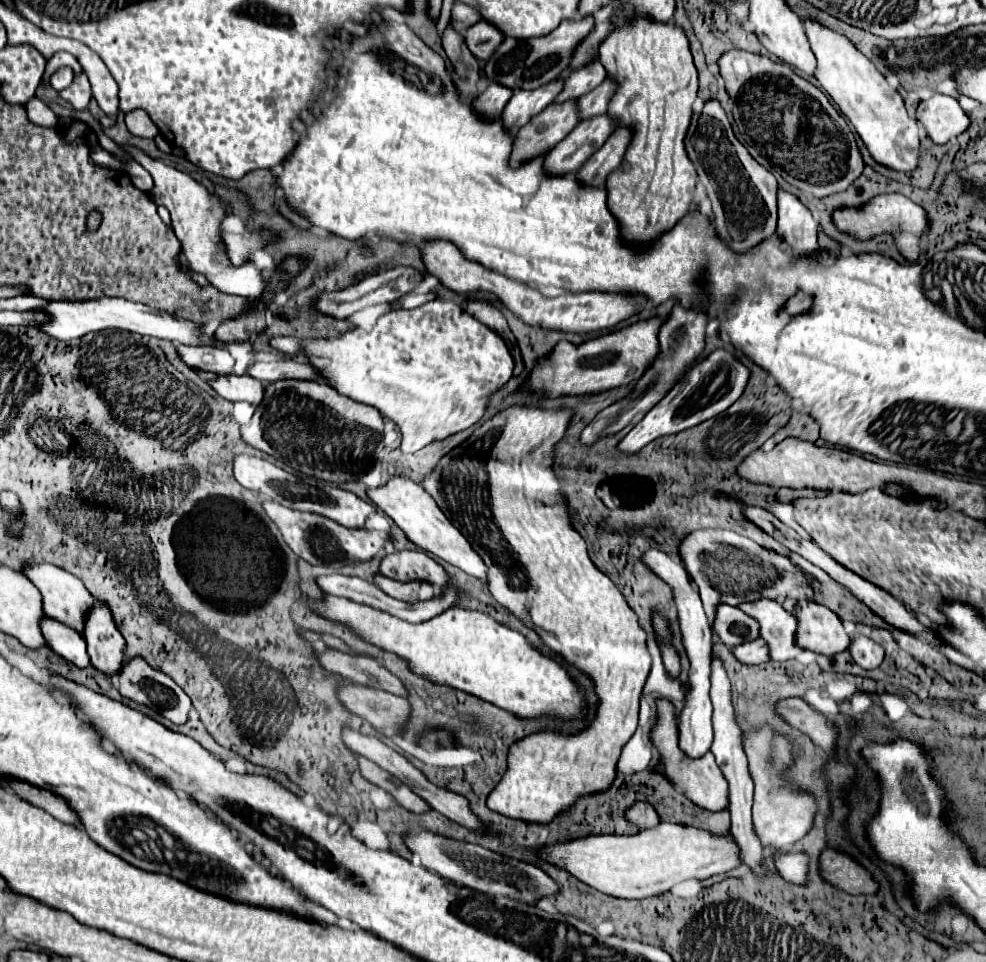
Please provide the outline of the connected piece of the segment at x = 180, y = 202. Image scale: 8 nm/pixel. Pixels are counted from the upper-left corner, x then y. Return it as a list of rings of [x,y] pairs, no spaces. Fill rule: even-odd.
[[[122,146],[122,150],[126,154],[130,154],[138,164],[142,164],[152,180],[154,180],[154,188],[148,192],[148,196],[152,196],[152,202],[156,206],[166,206],[170,216],[172,216],[172,226],[174,226],[174,234],[176,238],[182,242],[184,254],[190,260],[192,268],[206,274],[208,280],[212,282],[214,288],[228,292],[228,294],[236,294],[236,296],[244,296],[244,298],[258,298],[264,290],[264,274],[262,270],[256,270],[252,262],[246,262],[244,266],[232,266],[228,262],[228,256],[224,254],[222,242],[220,242],[220,218],[224,216],[224,208],[220,206],[218,198],[208,194],[208,190],[204,186],[200,186],[198,182],[194,182],[188,174],[150,158],[144,150],[136,148],[136,146]]]

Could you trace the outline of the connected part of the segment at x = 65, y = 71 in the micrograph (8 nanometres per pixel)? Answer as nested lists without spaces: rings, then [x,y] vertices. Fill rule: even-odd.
[[[64,66],[64,68],[58,68],[58,70],[52,74],[50,84],[52,84],[54,90],[62,90],[62,88],[70,86],[72,80],[74,80],[74,72],[72,72],[72,68],[66,68],[66,66]]]

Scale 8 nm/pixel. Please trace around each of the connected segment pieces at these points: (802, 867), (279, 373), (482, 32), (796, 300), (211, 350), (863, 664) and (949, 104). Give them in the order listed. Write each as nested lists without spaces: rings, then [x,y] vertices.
[[[768,852],[768,856],[772,858],[778,874],[788,884],[808,884],[808,864],[810,864],[808,854],[794,852],[794,854],[778,854],[776,856],[774,852]]]
[[[258,362],[252,364],[246,372],[248,376],[262,380],[262,382],[276,382],[276,380],[312,380],[318,376],[316,368],[306,362]]]
[[[480,20],[474,26],[470,26],[464,34],[464,42],[468,46],[468,50],[476,56],[478,62],[484,62],[492,56],[492,52],[500,46],[500,42],[504,40],[504,36],[488,22]]]
[[[798,290],[792,298],[788,298],[788,302],[784,302],[784,306],[780,308],[780,312],[792,314],[792,316],[800,316],[800,314],[808,314],[812,310],[812,296],[804,294],[802,290]]]
[[[178,346],[176,350],[188,368],[214,374],[232,374],[234,358],[224,346]]]
[[[856,634],[852,638],[850,654],[852,654],[852,660],[864,670],[874,670],[884,660],[884,648],[880,644],[876,644],[874,640],[870,640],[868,636],[862,636],[862,634]]]
[[[934,94],[932,98],[920,102],[916,118],[926,128],[926,134],[934,144],[946,144],[948,140],[960,136],[970,124],[958,100],[946,94]]]

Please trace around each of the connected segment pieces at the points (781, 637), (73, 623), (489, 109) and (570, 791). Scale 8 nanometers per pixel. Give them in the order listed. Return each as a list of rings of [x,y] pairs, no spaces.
[[[774,600],[744,602],[738,606],[760,622],[760,636],[768,642],[772,660],[792,660],[802,650],[796,646],[796,618]]]
[[[38,564],[38,566],[28,566],[26,568],[26,576],[30,578],[30,582],[40,590],[42,594],[42,602],[44,602],[44,610],[50,618],[56,618],[58,622],[62,622],[64,626],[70,626],[72,630],[80,632],[84,636],[84,616],[88,614],[88,610],[94,606],[94,598],[90,596],[90,592],[84,588],[84,584],[68,574],[66,570],[52,566],[52,564]]]
[[[492,82],[484,92],[480,92],[472,100],[472,108],[476,110],[476,114],[482,114],[484,120],[494,120],[496,116],[502,114],[510,96],[512,96],[510,88],[504,88],[504,86],[498,86],[496,82]]]
[[[516,404],[500,410],[444,456],[420,482],[444,514],[452,518],[452,524],[464,538],[468,538],[480,558],[484,558],[484,564],[488,566],[490,594],[526,626],[532,626],[554,652],[590,674],[596,682],[600,706],[592,726],[576,736],[540,732],[516,742],[510,748],[504,778],[486,798],[486,806],[494,812],[536,824],[550,824],[558,814],[570,810],[582,796],[610,788],[616,778],[620,752],[638,726],[638,704],[652,664],[646,632],[640,628],[638,616],[628,606],[618,586],[590,560],[584,538],[570,524],[568,502],[564,502],[564,494],[560,494],[560,484],[552,470],[556,444],[562,440],[570,418],[572,412],[568,408],[546,410]]]

